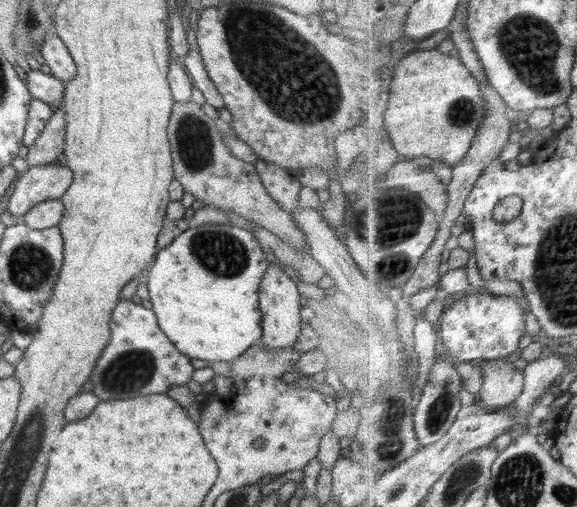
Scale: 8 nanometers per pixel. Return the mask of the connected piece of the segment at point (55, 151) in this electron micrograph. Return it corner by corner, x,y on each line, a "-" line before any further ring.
63,109
52,114
39,137
28,147
25,161
30,167
44,166
61,162
64,157
64,145
67,121

